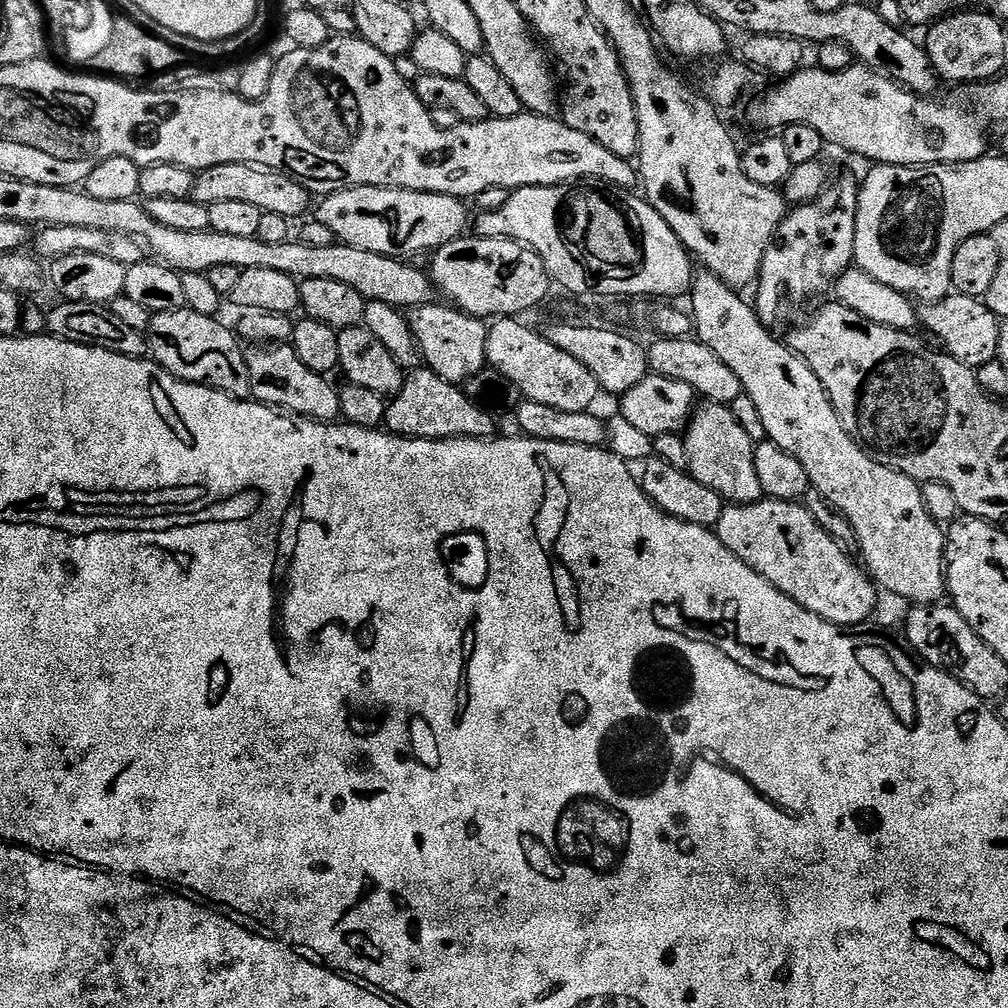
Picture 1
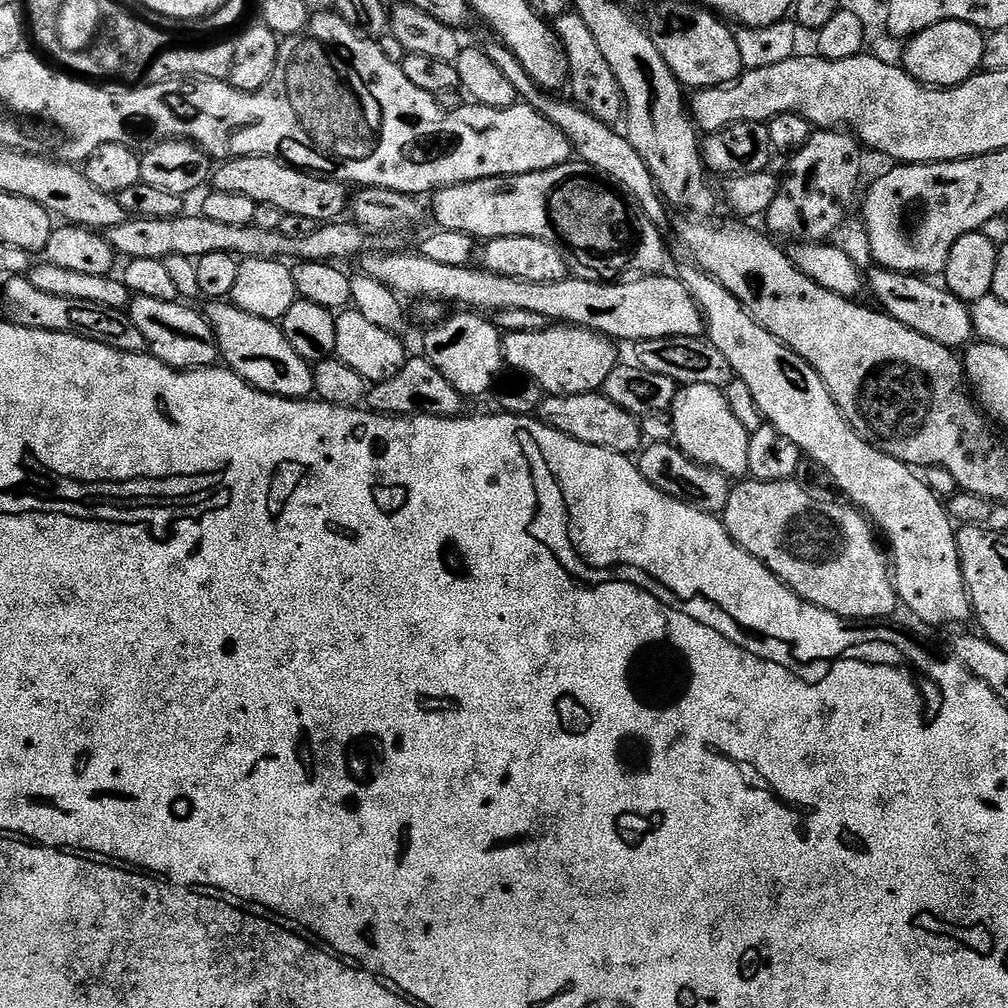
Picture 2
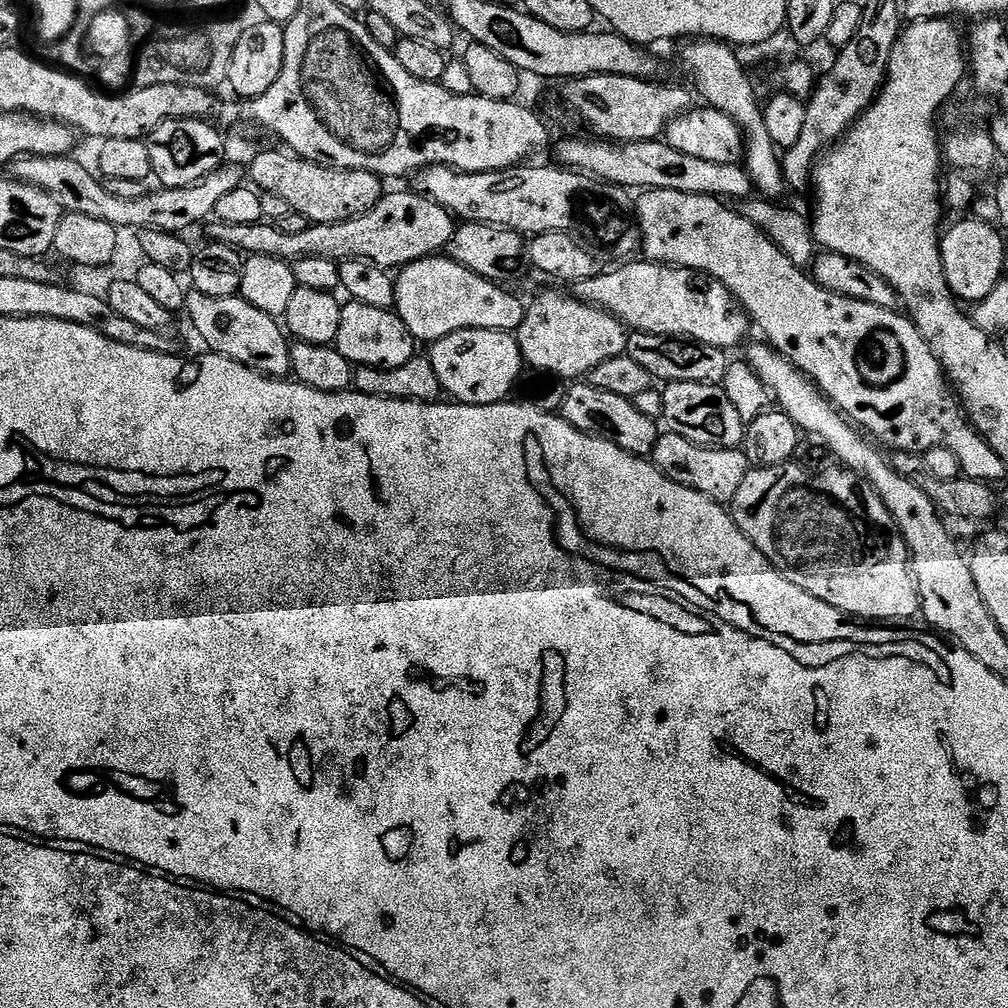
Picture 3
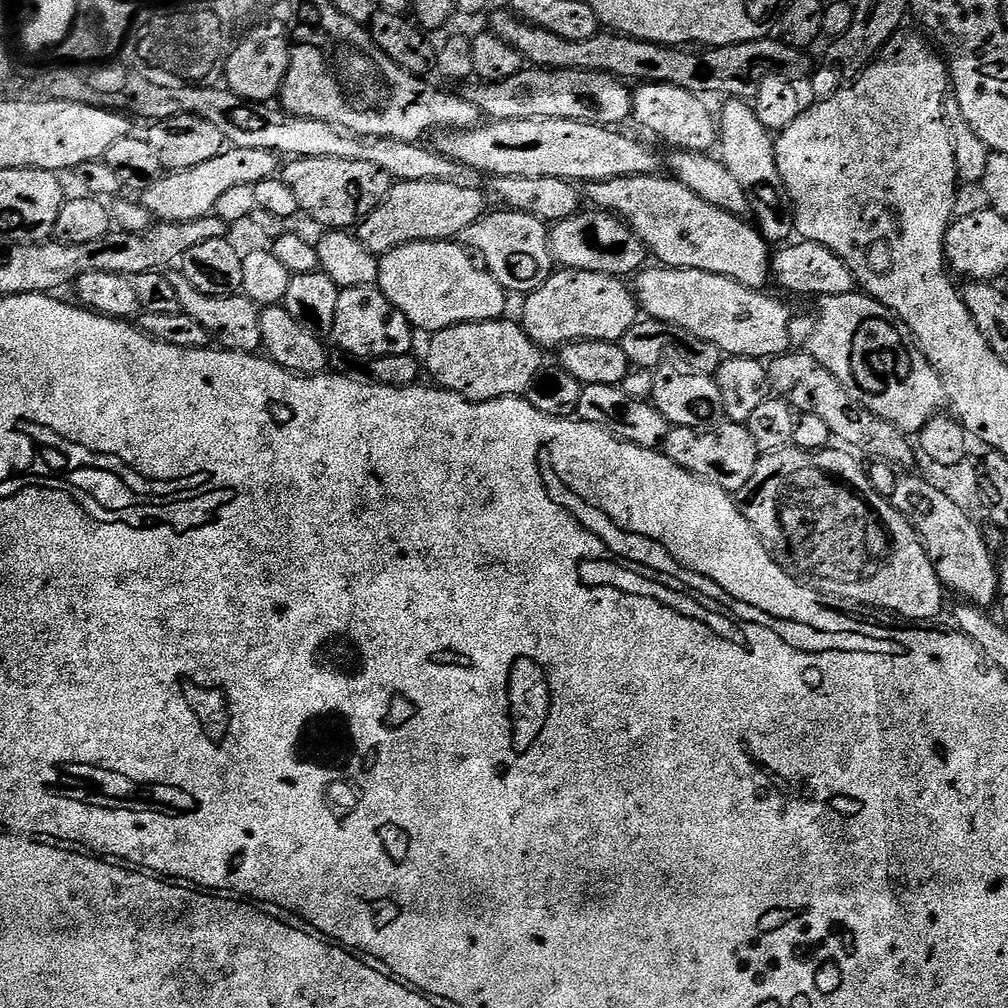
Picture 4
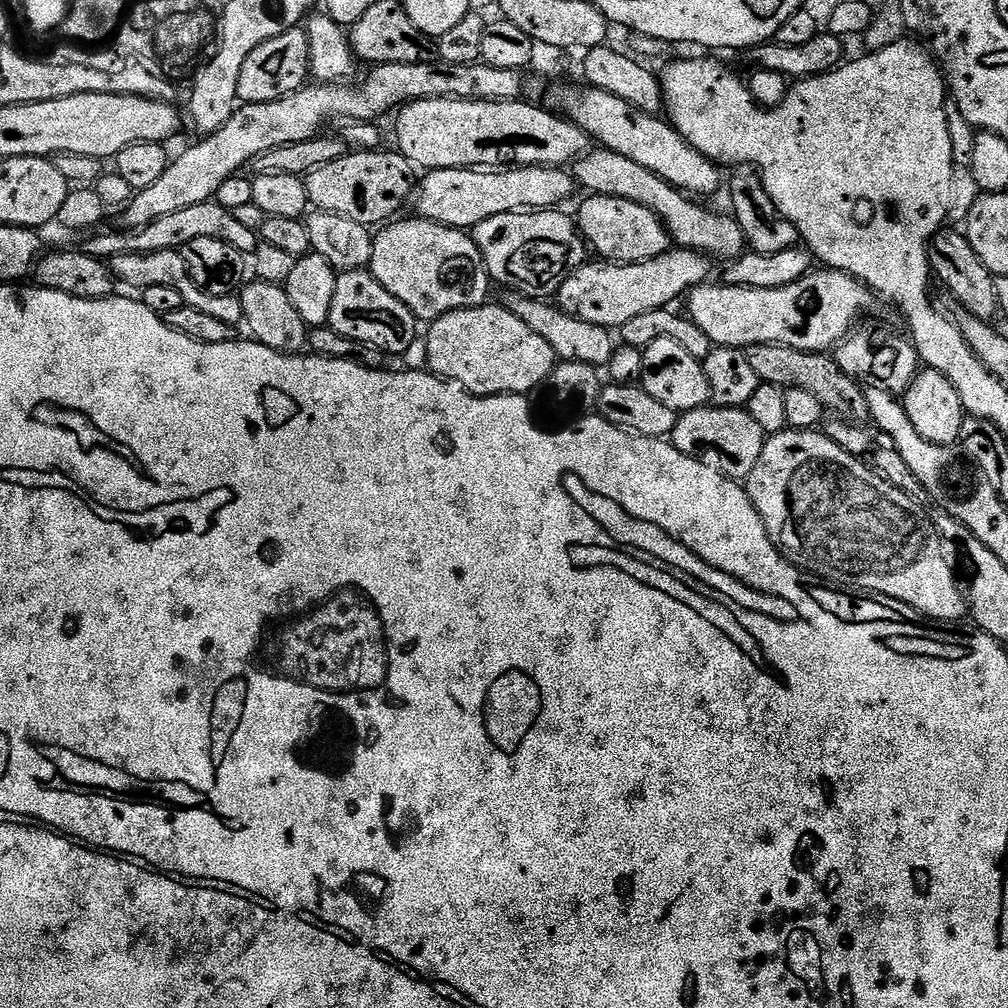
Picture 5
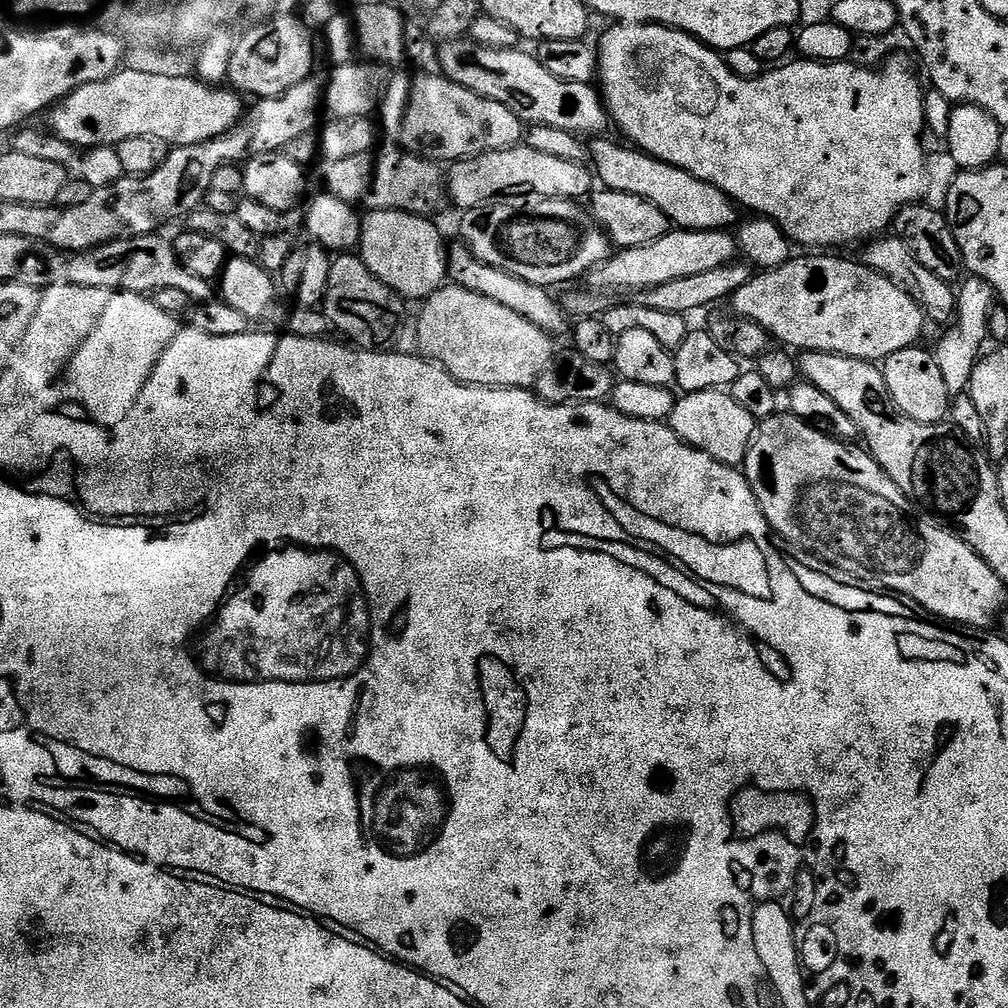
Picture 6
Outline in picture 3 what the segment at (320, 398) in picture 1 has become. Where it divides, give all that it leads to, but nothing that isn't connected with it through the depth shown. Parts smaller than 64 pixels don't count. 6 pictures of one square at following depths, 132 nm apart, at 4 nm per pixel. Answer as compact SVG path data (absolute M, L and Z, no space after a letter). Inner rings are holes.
M192 290L186 296L187 312L193 330L204 339L204 344L208 347L205 349L209 353L230 358L264 376L284 378L291 373L290 340L281 321L250 306L250 302L246 302L243 296L237 294L226 298L214 298Z

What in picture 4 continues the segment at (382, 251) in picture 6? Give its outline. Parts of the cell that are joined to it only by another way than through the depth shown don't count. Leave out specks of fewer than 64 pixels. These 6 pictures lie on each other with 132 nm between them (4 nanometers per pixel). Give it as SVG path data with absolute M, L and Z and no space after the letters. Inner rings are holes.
M418 240L403 244L379 257L378 287L393 306L402 310L413 329L420 331L421 328L425 334L441 332L456 324L499 320L507 313L504 311L508 308L509 297L488 269L471 258L469 249L452 240Z

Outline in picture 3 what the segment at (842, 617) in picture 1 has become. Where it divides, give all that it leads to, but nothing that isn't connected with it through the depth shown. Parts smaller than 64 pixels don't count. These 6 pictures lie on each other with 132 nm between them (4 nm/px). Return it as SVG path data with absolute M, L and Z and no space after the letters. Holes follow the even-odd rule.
M796 462L770 466L769 468L752 468L746 474L742 486L738 489L738 494L734 494L730 505L733 520L754 542L754 546L763 554L772 565L781 572L790 582L794 582L796 588L806 590L807 593L821 600L823 604L829 604L848 613L858 616L861 619L879 620L911 620L920 612L920 591L916 585L916 577L912 574L912 562L908 554L908 544L904 540L900 528L896 524L896 519L890 514L890 510L882 502L882 498L876 493L875 488L868 483L861 473L854 472L850 468L835 466L828 468L825 472L807 472L807 467L801 466Z

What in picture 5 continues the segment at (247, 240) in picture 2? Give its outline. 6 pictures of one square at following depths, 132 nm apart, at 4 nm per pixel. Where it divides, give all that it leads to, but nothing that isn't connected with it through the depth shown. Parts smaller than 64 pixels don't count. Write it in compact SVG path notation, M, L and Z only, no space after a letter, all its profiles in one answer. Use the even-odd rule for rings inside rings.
M509 166L503 170L481 170L478 168L434 168L423 173L424 176L414 188L416 200L415 215L421 220L433 220L435 224L445 224L447 228L471 230L476 225L494 218L498 214L527 212L529 210L552 210L574 189L574 180L564 168L517 168Z

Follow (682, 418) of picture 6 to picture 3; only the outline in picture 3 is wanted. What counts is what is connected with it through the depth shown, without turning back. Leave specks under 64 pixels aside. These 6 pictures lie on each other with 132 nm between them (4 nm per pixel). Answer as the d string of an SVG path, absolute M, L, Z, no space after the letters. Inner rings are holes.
M670 431L660 435L650 459L663 476L670 478L670 482L686 486L725 506L731 505L734 494L738 494L738 489L750 470L743 447L707 448L690 442L690 438L682 438L682 434Z

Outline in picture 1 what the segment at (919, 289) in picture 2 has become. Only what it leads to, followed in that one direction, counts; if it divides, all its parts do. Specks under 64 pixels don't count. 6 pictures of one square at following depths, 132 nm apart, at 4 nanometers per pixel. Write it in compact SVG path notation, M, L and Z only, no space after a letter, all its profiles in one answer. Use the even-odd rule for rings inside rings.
M949 294L946 298L928 302L919 309L918 320L928 332L940 339L939 347L965 366L979 370L997 359L998 338L1002 331L1002 321L984 304L983 299L974 296Z

